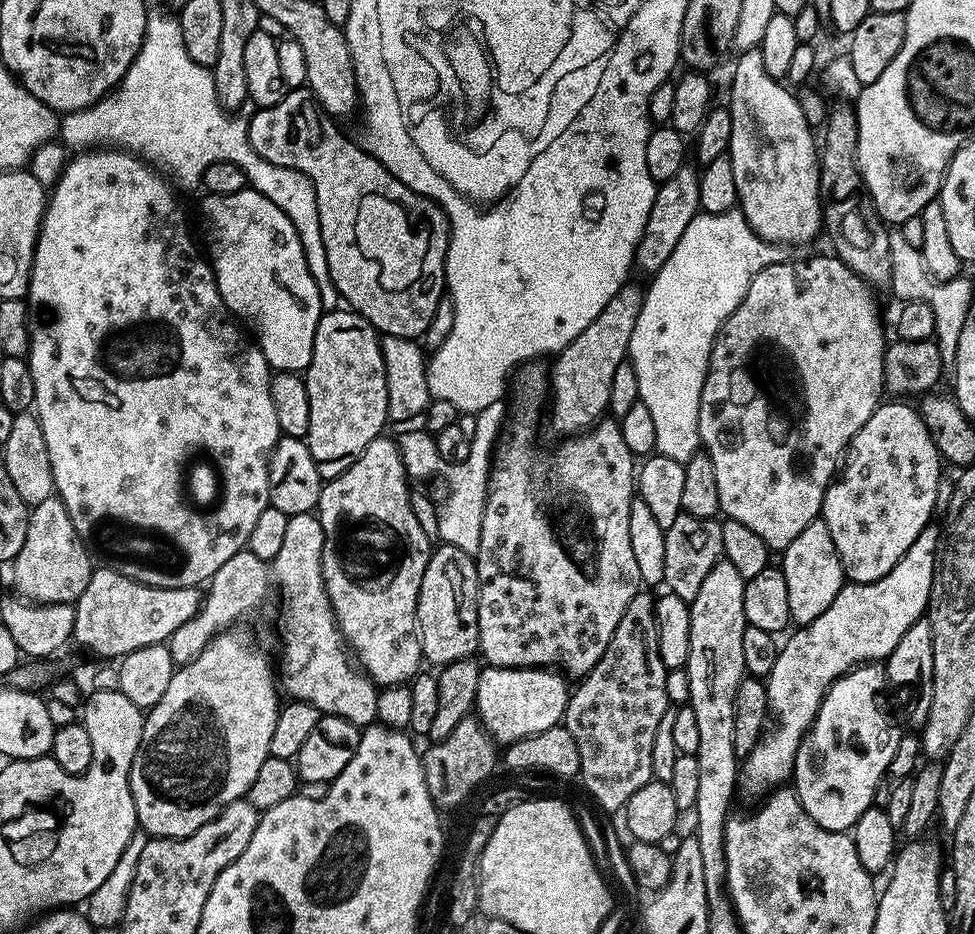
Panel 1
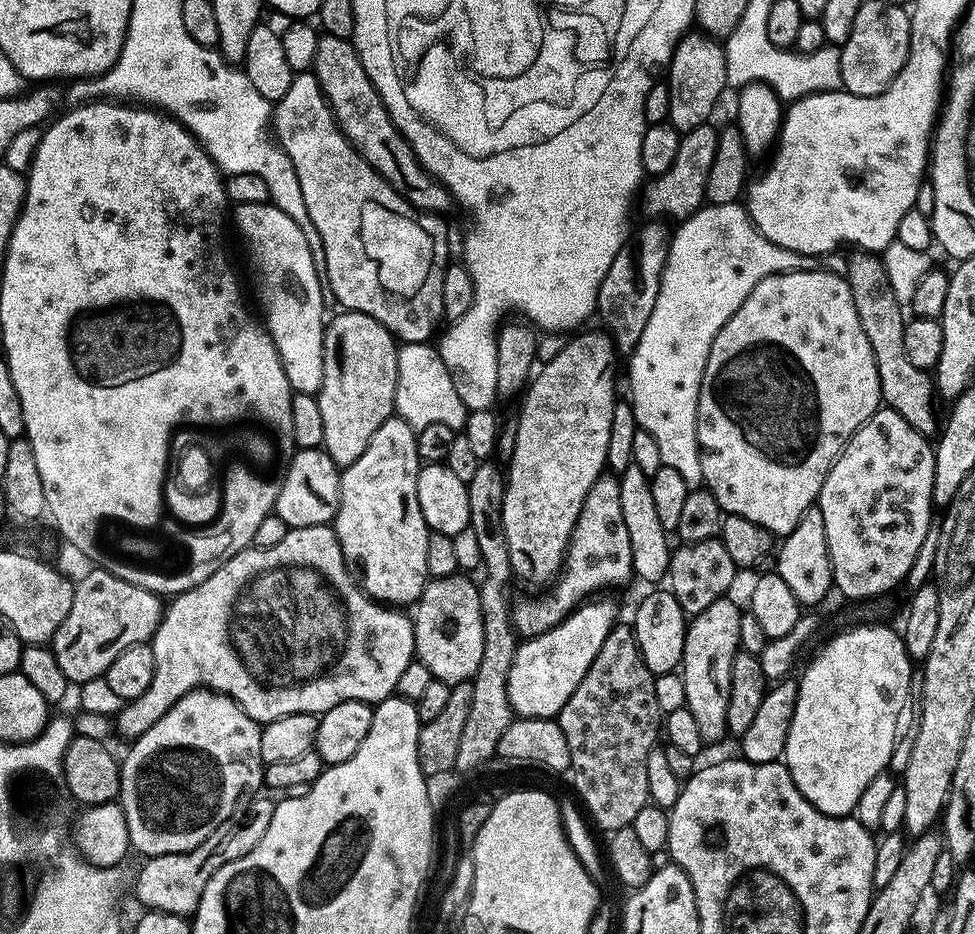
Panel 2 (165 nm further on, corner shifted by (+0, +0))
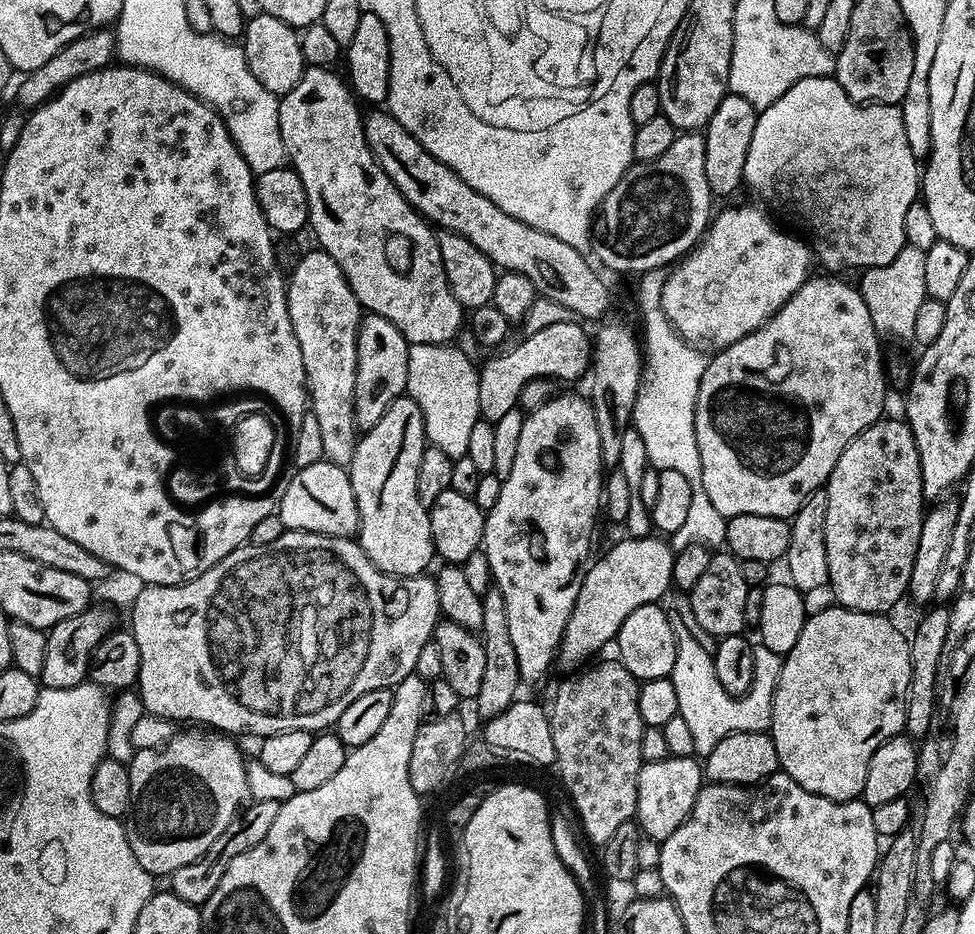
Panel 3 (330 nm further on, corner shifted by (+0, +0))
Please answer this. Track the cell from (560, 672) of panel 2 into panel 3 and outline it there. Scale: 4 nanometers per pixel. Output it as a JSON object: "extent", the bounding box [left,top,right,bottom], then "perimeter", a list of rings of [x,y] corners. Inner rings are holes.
{"extent":[559,534,676,665],"perimeter":[[[652,534],[623,539],[601,560],[593,559],[585,571],[582,590],[578,590],[578,602],[574,602],[570,622],[566,622],[564,640],[560,643],[559,663],[583,665],[587,656],[615,641],[622,622],[626,622],[631,612],[638,610],[638,606],[663,601],[668,588],[673,587],[672,571],[676,557],[667,539]]]}

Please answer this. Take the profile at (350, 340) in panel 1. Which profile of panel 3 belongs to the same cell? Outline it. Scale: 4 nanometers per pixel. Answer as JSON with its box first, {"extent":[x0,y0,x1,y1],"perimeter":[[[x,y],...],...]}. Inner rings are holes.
{"extent":[354,315,408,433],"perimeter":[[[365,315],[358,330],[358,370],[354,386],[354,414],[361,433],[378,426],[378,418],[398,397],[405,395],[408,386],[408,340],[390,322],[381,316]]]}

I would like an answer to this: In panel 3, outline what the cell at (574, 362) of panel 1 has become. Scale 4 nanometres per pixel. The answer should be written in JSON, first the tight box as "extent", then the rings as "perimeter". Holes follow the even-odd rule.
{"extent":[482,392,605,685],"perimeter":[[[564,392],[538,405],[525,418],[516,436],[516,453],[512,456],[508,474],[503,477],[498,502],[486,512],[482,541],[494,586],[506,602],[510,642],[514,642],[520,663],[520,679],[525,685],[546,679],[552,660],[554,664],[557,659],[566,622],[570,622],[574,602],[578,602],[578,590],[582,590],[584,574],[593,555],[592,531],[596,528],[596,515],[599,517],[602,512],[605,479],[602,446],[598,446],[598,422],[594,422],[592,402],[587,395],[575,396],[572,392]],[[547,452],[556,452],[556,460],[560,463],[557,468],[544,465]]]}

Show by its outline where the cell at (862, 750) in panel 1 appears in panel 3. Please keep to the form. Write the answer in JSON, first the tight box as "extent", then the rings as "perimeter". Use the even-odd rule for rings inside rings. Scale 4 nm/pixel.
{"extent":[770,606,912,800],"perimeter":[[[839,606],[831,607],[824,608],[821,612],[813,611],[809,615],[808,621],[802,626],[802,634],[798,634],[798,642],[794,642],[794,650],[790,650],[788,655],[783,657],[784,665],[778,678],[778,690],[774,694],[770,735],[774,742],[774,750],[778,750],[780,768],[787,776],[794,778],[794,782],[798,782],[798,786],[831,800],[854,800],[864,791],[866,770],[870,770],[870,758],[874,758],[874,750],[878,750],[878,746],[882,746],[882,742],[886,742],[891,736],[898,736],[904,732],[912,659],[908,649],[909,637],[905,633],[903,636],[887,620],[889,618],[887,615],[874,612],[856,612],[852,608]]]}

